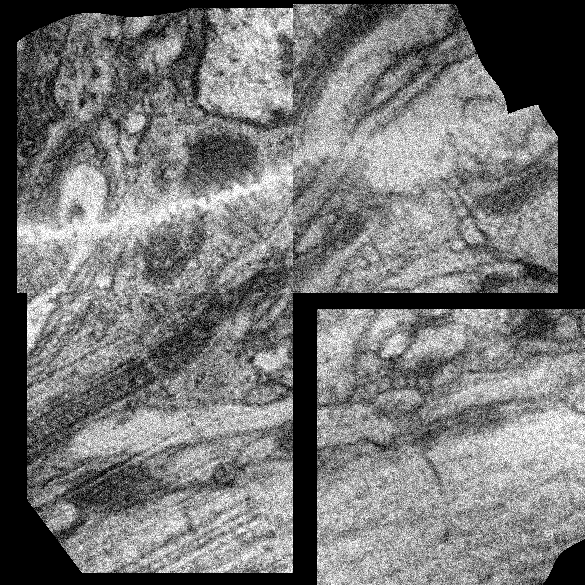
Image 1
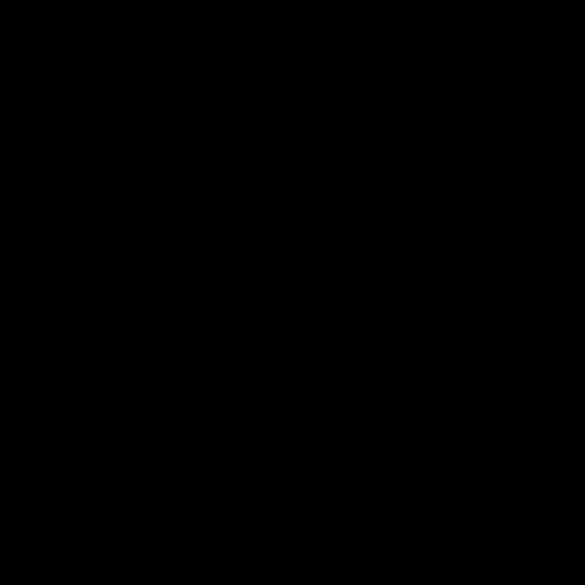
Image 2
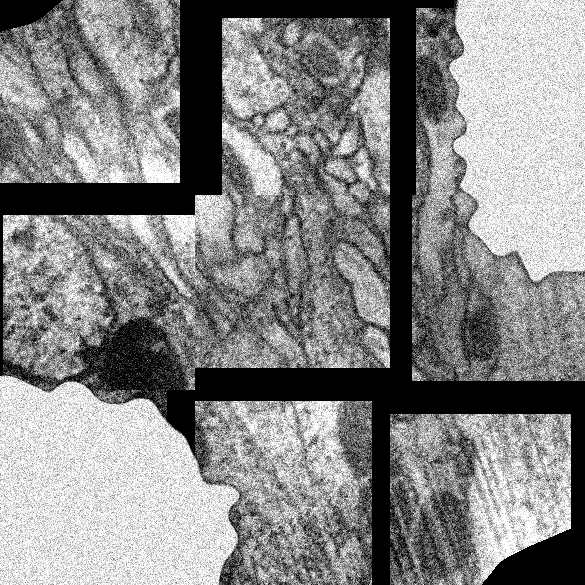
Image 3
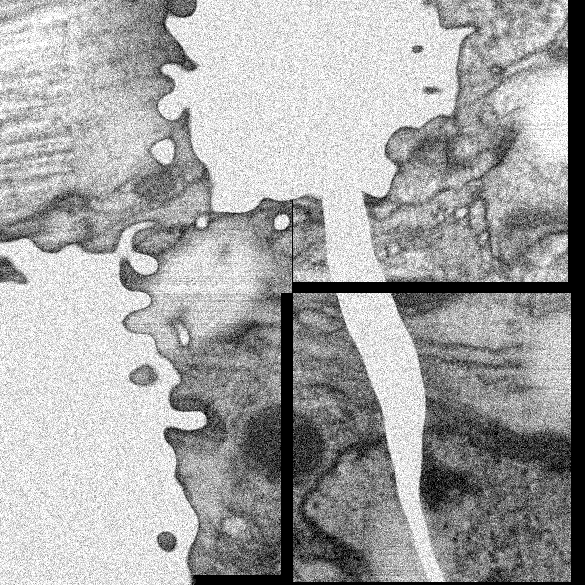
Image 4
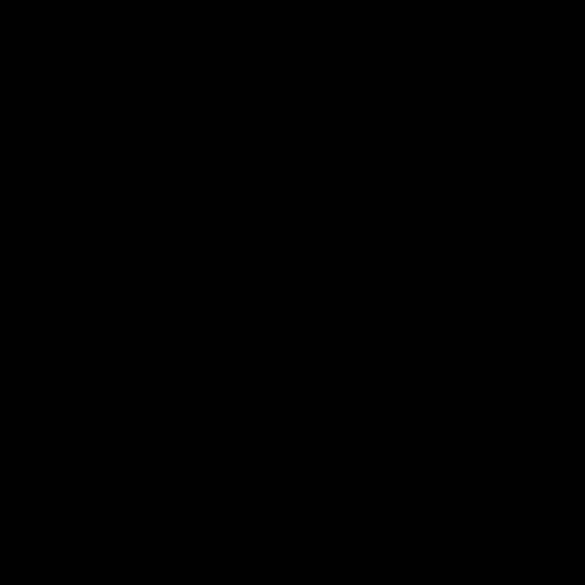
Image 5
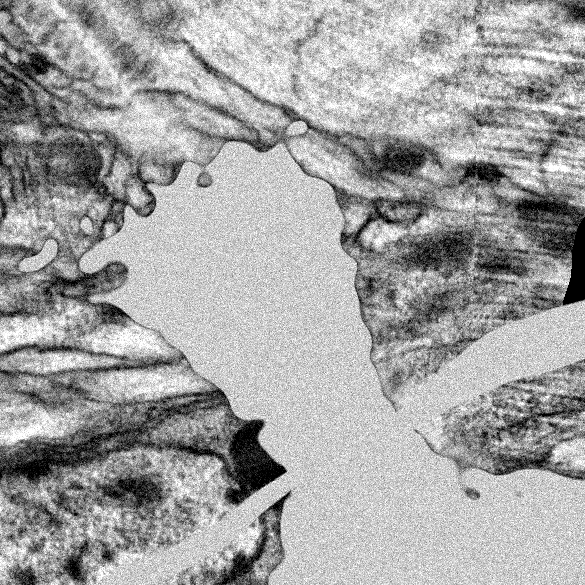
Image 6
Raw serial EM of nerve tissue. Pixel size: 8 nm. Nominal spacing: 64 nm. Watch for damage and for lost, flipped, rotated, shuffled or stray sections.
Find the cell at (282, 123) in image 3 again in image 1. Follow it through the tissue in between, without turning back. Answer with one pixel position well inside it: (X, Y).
(471, 235)

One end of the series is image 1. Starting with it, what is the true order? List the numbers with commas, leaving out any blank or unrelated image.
1, 4, 6, 3

